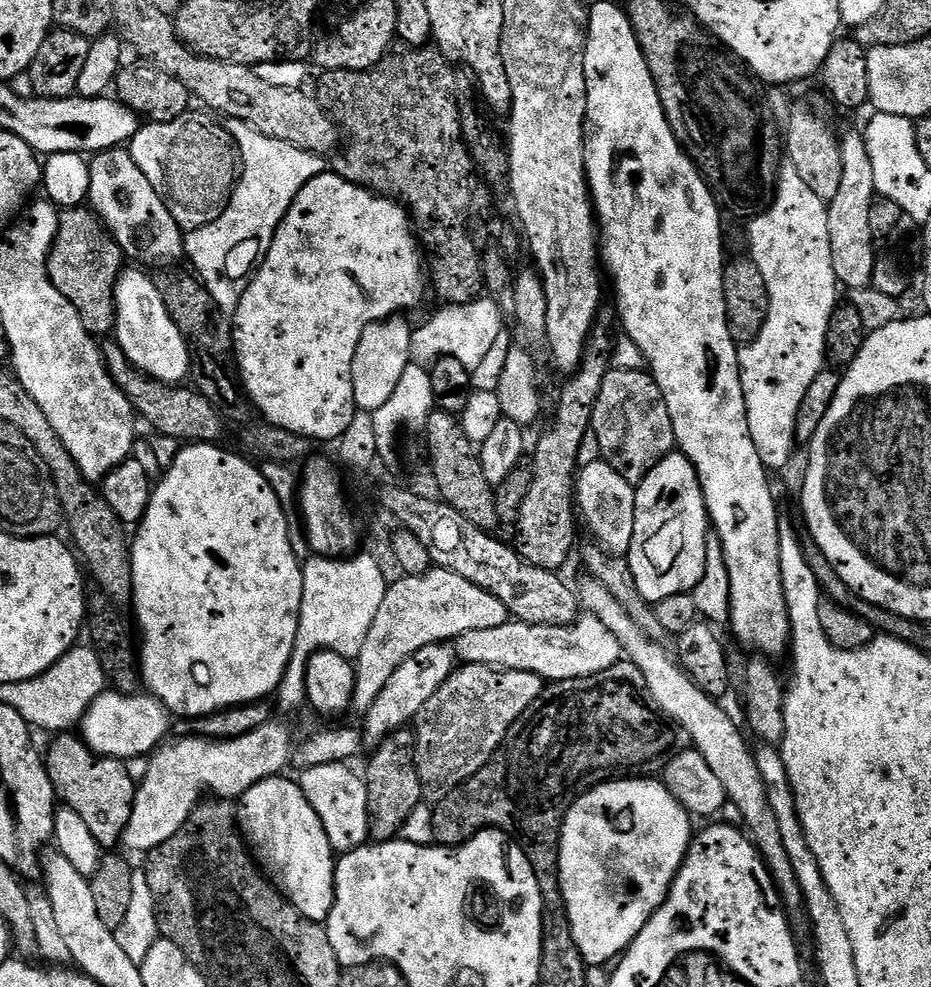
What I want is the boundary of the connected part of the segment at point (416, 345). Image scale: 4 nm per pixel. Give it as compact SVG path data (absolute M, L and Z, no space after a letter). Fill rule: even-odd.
M481 298L468 304L444 304L441 309L421 328L413 331L412 363L431 366L444 356L449 356L462 362L462 366L469 370L480 366L502 329L499 306L492 300Z

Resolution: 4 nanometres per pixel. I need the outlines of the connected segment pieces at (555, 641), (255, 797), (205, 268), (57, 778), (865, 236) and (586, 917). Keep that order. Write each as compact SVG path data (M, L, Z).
M584 614L570 625L532 625L509 622L490 630L474 630L454 641L454 652L464 664L485 664L491 668L522 670L538 674L546 682L586 678L620 663L618 638L602 626L598 617Z
M272 776L246 790L238 801L238 827L257 865L306 918L324 924L336 901L337 857L318 813L295 779Z
M228 120L227 130L236 141L240 153L240 180L236 183L234 194L220 217L201 228L191 229L184 238L184 255L187 263L192 263L195 275L204 288L214 298L214 302L225 314L235 313L238 302L242 302L242 294L246 281L254 269L270 250L270 242L282 222L282 218L290 210L298 190L306 186L315 176L321 176L326 171L325 157L315 156L312 152L298 150L298 146L290 146L286 142L278 142L274 138L266 138L261 132L253 130L249 124L240 120Z
M60 734L49 746L44 756L50 782L54 786L59 803L74 810L90 829L90 834L100 843L101 849L112 850L124 838L124 831L134 810L137 781L128 773L129 765L123 760L100 756L91 752L83 739L76 734Z
M859 131L852 132L840 140L842 154L842 182L838 194L827 201L828 225L830 226L830 258L834 262L834 274L845 289L866 288L872 282L872 270L878 253L872 243L870 230L870 202L878 193L874 186L874 166L870 166L870 154L864 145L864 137Z
M613 778L607 784L599 784L597 788L592 788L576 799L572 809L566 814L560 835L560 893L564 895L568 925L585 965L604 966L607 965L607 960L615 961L617 957L627 952L636 935L646 926L646 922L650 922L654 913L664 905L665 900L668 899L668 892L672 889L672 883L676 880L678 870L684 865L684 856L688 853L688 846L694 835L692 824L694 824L693 817L689 816L687 810L656 778Z

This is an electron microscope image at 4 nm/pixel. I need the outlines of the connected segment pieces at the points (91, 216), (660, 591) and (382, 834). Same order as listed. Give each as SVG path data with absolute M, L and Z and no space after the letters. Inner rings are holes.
M91 207L60 212L60 225L52 251L48 253L50 282L78 310L86 330L94 338L111 337L116 327L116 283L125 271L126 257L111 232Z
M673 450L669 456L662 458L662 462L658 462L658 466L646 474L642 483L635 485L635 490L634 538L630 538L630 550L626 559L634 574L634 582L638 582L638 594L642 594L642 598L655 606L662 602L662 598L670 598L670 594L691 593L702 582L702 574L708 569L708 507L694 466L679 450Z
M412 730L392 732L371 753L368 760L368 835L383 842L399 837L406 818L422 803L422 786L416 769L416 734Z

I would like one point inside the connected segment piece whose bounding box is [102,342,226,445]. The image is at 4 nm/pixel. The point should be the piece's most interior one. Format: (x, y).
(181, 412)

